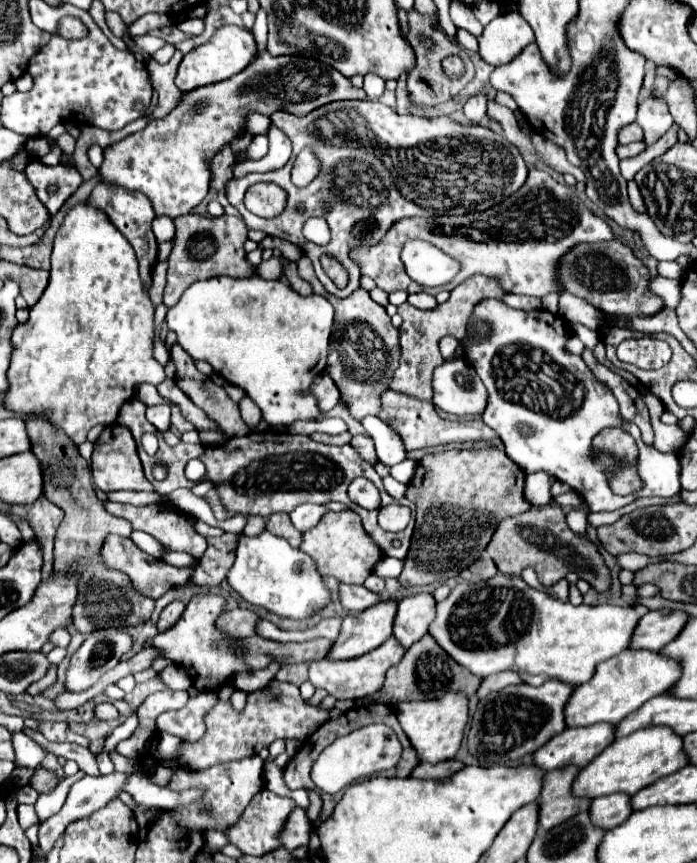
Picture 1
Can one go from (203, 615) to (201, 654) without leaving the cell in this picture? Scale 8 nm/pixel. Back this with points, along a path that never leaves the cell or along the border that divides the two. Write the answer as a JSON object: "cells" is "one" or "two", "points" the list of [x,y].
{"cells":"one","points":[[188,638]]}

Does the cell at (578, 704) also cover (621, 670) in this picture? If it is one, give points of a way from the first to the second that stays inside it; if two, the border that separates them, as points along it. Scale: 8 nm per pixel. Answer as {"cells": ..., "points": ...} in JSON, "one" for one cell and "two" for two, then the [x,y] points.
{"cells":"one","points":[[628,672]]}

